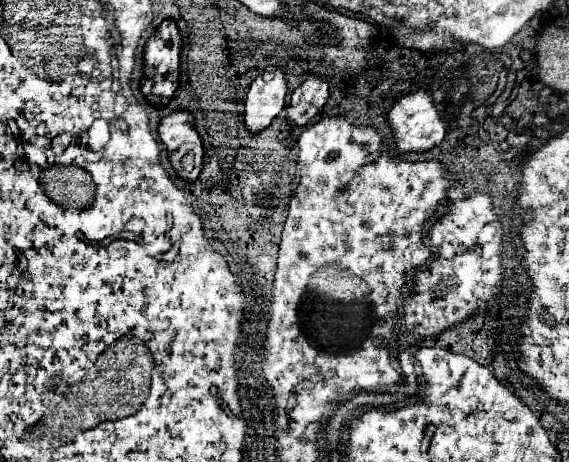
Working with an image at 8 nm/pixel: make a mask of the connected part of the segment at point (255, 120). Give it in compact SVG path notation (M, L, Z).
M268 65L250 85L244 107L244 121L248 131L258 133L270 125L270 121L286 105L286 71L280 65Z

